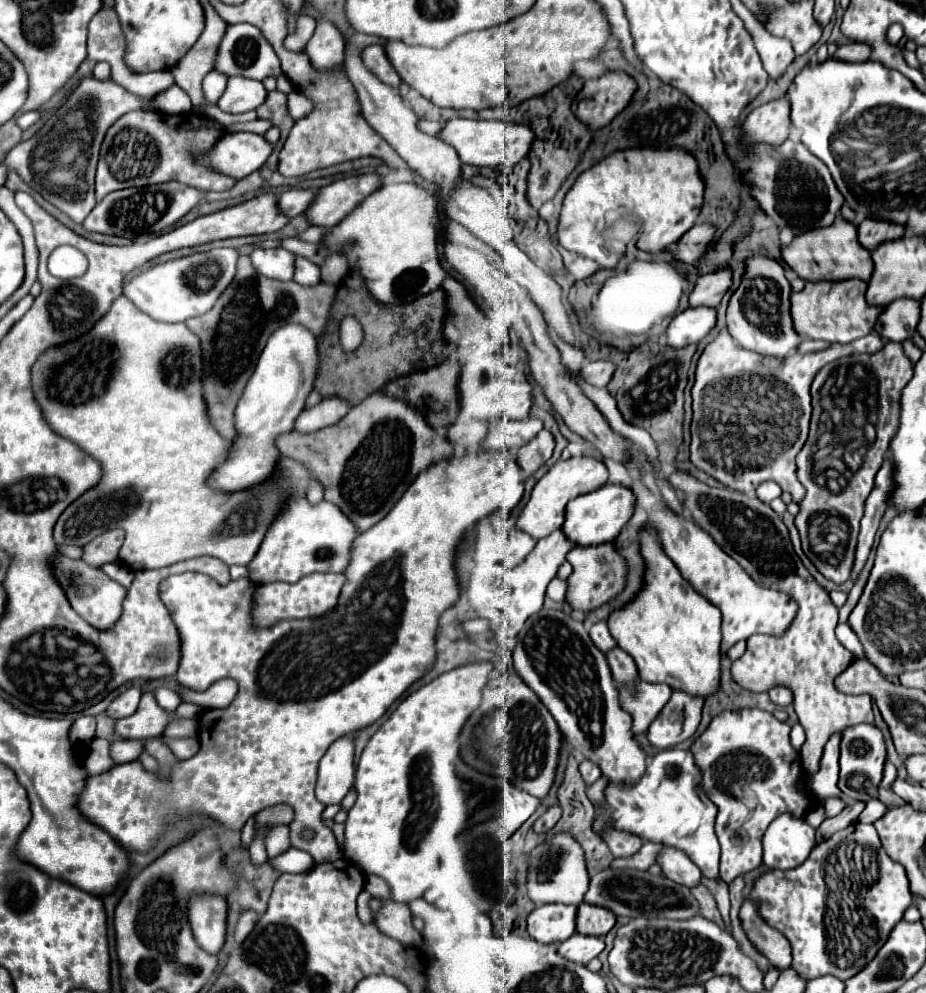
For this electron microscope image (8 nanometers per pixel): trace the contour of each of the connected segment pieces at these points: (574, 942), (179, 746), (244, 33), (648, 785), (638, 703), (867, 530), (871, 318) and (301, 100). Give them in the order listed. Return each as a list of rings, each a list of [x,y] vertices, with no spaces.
[[[574,934],[568,940],[564,940],[558,948],[560,956],[566,956],[566,960],[576,964],[588,964],[592,958],[596,958],[604,950],[604,940],[598,936],[584,936]]]
[[[162,736],[162,740],[174,750],[174,754],[184,760],[184,758],[192,758],[196,752],[198,752],[198,740],[196,738],[190,738],[190,740],[168,740]]]
[[[252,24],[228,26],[228,32],[222,38],[222,44],[218,50],[216,70],[224,72],[226,76],[246,76],[252,80],[264,80],[268,76],[278,78],[282,74],[280,60],[274,52],[274,48],[268,44],[268,40],[262,36],[262,32],[258,28],[254,28]]]
[[[662,750],[658,752],[646,772],[634,784],[608,784],[604,788],[604,802],[596,804],[592,830],[602,834],[608,826],[614,830],[636,834],[648,842],[660,842],[682,850],[710,880],[718,880],[720,844],[714,832],[716,808],[700,788],[700,772],[694,756],[688,750]]]
[[[638,680],[636,684],[636,694],[628,694],[620,690],[622,708],[626,708],[626,712],[630,712],[634,720],[632,732],[634,734],[646,732],[650,722],[660,714],[660,710],[666,706],[670,696],[672,696],[670,688],[662,684],[646,684],[642,680]]]
[[[886,456],[880,472],[876,474],[876,486],[866,500],[866,512],[862,518],[862,528],[860,528],[858,546],[856,546],[856,558],[854,558],[854,566],[852,566],[852,580],[858,578],[858,574],[862,572],[864,564],[870,556],[880,518],[886,512],[886,492],[888,490],[890,490],[890,456]]]
[[[842,280],[842,282],[806,282],[802,292],[792,294],[792,320],[794,330],[802,338],[812,340],[826,340],[848,344],[856,338],[862,338],[874,330],[874,324],[884,310],[882,306],[870,306],[864,300],[866,294],[864,280]]]
[[[294,90],[294,92],[288,94],[288,114],[290,114],[294,120],[306,116],[306,114],[310,112],[310,108],[312,108],[310,100],[306,100],[300,92]]]

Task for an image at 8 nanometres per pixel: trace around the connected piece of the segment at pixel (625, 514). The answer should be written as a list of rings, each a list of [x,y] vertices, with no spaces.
[[[604,484],[602,488],[586,494],[586,496],[578,496],[578,500],[572,500],[568,504],[566,524],[562,526],[562,530],[576,544],[612,542],[620,534],[622,526],[632,518],[634,504],[636,504],[636,496],[632,494],[630,488],[626,488],[622,484]]]

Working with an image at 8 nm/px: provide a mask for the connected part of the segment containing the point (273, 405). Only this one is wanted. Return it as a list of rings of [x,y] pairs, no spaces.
[[[284,324],[270,334],[256,370],[236,406],[238,436],[226,464],[222,464],[222,468],[214,472],[214,478],[210,478],[214,488],[238,490],[270,478],[274,464],[280,458],[280,452],[274,448],[274,440],[294,428],[294,422],[304,410],[306,398],[312,392],[318,364],[318,340],[306,326]]]

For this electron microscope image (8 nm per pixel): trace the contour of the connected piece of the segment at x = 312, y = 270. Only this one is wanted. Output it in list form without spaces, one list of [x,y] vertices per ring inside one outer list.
[[[298,256],[298,258],[296,258],[294,282],[302,284],[302,286],[316,286],[316,284],[320,282],[320,268],[318,268],[316,264],[312,264],[310,260]]]

